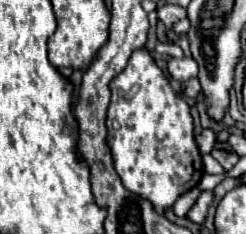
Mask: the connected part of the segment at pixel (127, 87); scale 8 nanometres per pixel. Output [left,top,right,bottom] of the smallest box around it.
[107,49,203,215]

